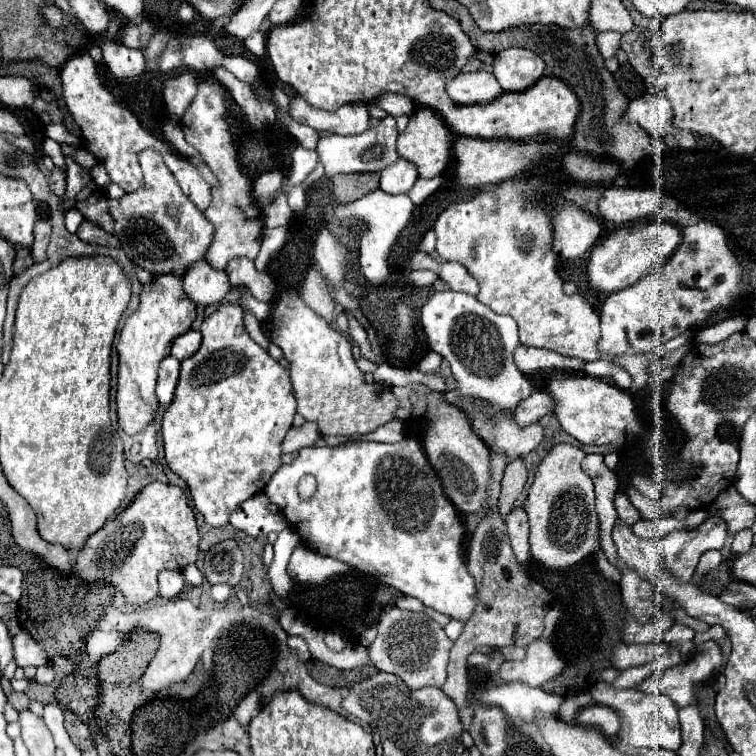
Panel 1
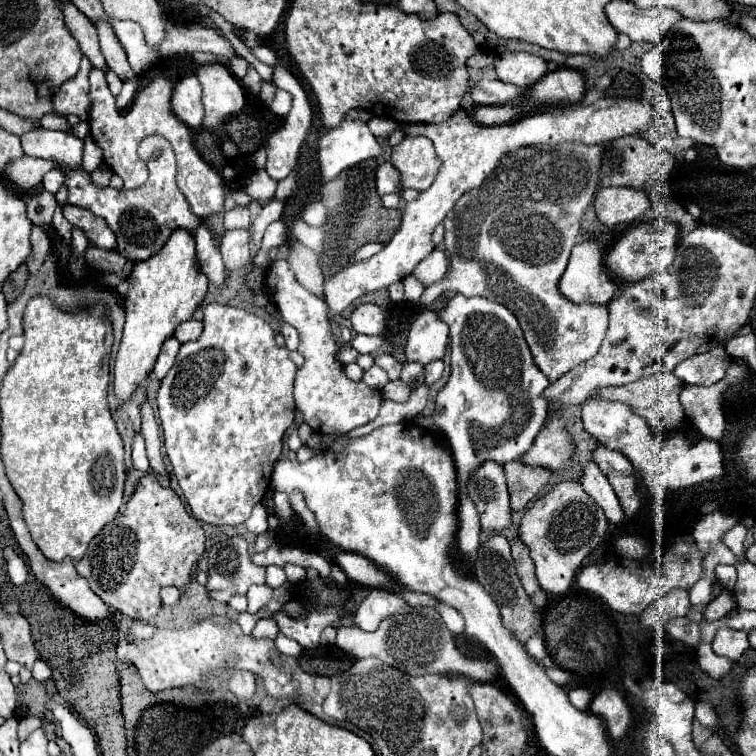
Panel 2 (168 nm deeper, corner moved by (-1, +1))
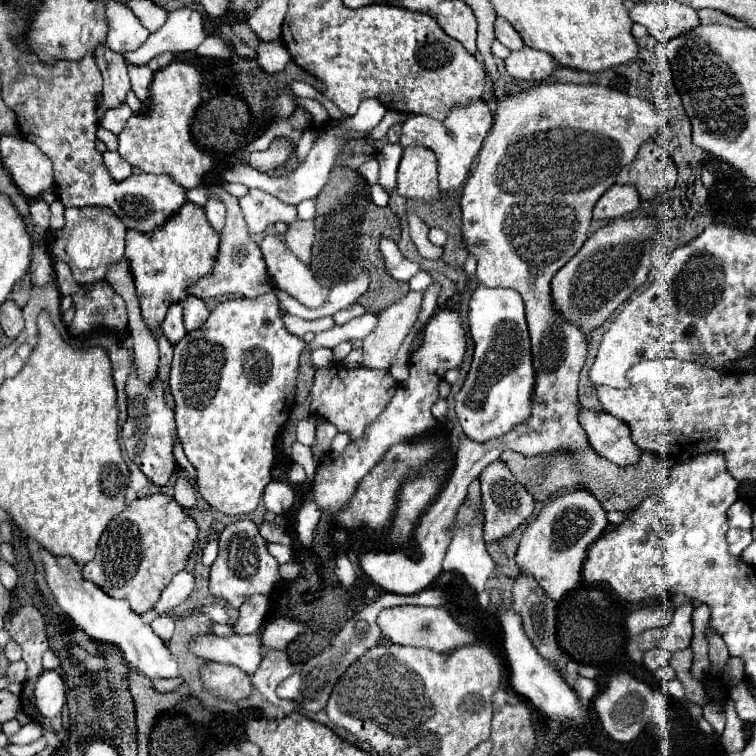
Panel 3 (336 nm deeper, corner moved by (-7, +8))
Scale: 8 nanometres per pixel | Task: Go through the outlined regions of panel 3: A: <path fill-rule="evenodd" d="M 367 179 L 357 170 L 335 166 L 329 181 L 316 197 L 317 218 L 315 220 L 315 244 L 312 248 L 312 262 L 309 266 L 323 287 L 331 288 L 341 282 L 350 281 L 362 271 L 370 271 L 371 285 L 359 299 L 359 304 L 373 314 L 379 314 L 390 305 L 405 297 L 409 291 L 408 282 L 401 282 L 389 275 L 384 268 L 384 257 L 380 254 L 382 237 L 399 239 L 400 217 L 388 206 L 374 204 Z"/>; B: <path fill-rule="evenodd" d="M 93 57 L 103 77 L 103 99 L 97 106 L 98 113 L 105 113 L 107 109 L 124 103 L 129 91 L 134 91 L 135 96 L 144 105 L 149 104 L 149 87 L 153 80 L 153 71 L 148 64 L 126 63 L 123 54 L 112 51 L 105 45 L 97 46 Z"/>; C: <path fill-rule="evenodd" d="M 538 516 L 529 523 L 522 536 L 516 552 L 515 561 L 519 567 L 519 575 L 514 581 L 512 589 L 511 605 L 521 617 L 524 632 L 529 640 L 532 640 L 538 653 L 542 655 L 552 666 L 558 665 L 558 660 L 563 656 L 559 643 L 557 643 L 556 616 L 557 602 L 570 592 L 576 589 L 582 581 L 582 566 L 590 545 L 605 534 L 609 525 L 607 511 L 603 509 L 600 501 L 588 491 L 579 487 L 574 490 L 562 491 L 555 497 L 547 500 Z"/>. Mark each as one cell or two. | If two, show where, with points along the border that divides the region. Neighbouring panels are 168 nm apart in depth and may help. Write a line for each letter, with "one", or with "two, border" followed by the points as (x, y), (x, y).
A: one
B: two, border (126, 63), (126, 72), (131, 90)
C: two, border (519, 572), (523, 571), (529, 574), (543, 591), (556, 602)

